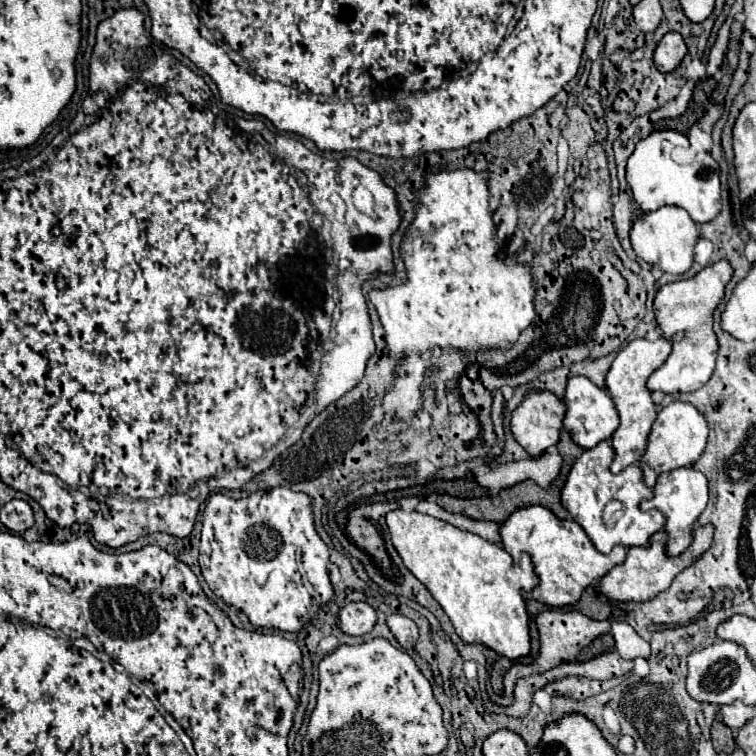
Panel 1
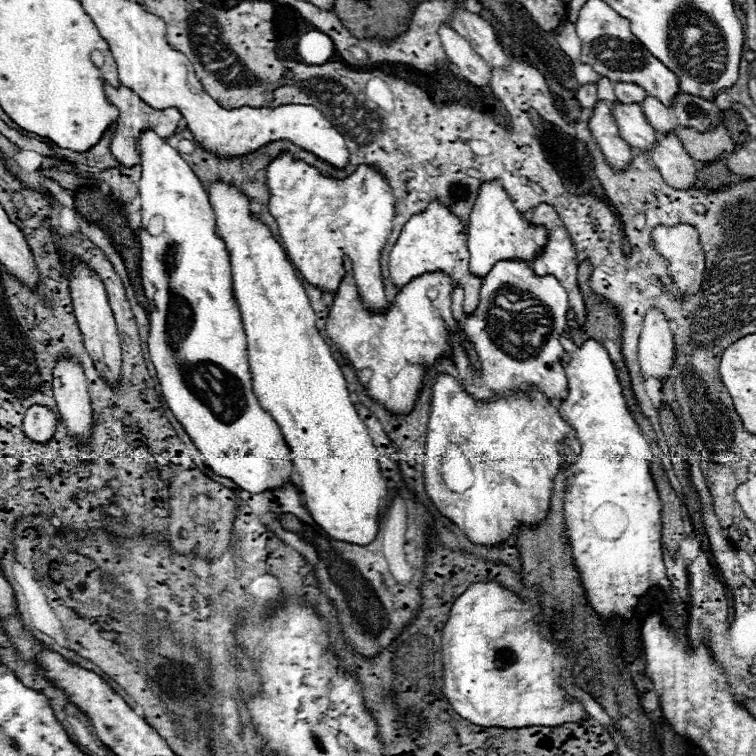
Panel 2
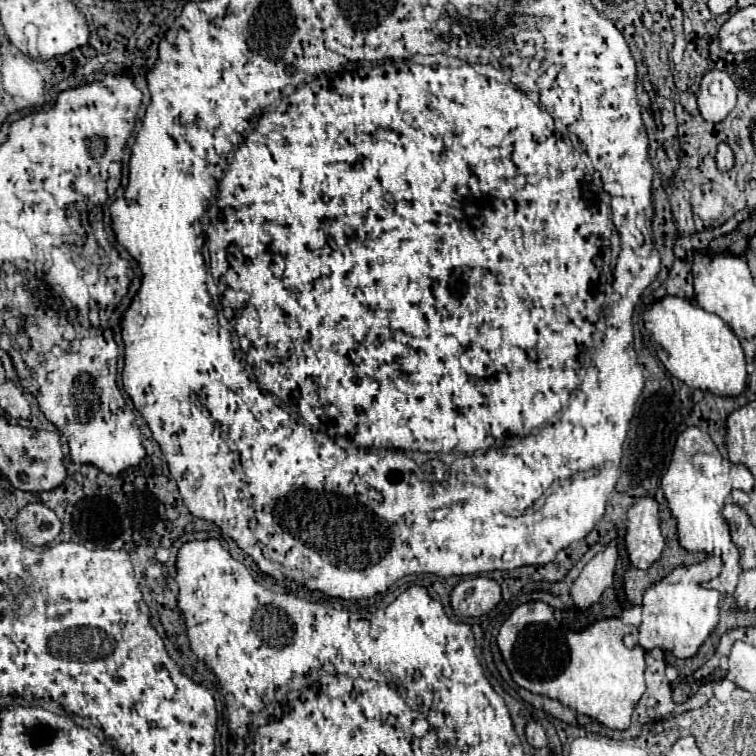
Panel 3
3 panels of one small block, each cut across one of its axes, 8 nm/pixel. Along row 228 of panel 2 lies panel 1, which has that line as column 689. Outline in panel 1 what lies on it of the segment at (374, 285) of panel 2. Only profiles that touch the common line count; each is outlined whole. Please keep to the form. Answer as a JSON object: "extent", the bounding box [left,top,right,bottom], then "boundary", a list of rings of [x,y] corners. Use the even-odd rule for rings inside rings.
{"extent":[648,260,732,394],"boundary":[[[720,260],[712,266],[700,270],[694,278],[678,280],[666,284],[658,290],[654,300],[656,320],[664,332],[666,340],[672,340],[674,348],[668,360],[648,378],[650,390],[662,390],[666,394],[672,392],[694,392],[702,388],[716,366],[718,354],[718,338],[714,334],[714,310],[724,298],[724,288],[732,278],[732,266],[728,260]],[[684,334],[684,338],[680,338]]]}

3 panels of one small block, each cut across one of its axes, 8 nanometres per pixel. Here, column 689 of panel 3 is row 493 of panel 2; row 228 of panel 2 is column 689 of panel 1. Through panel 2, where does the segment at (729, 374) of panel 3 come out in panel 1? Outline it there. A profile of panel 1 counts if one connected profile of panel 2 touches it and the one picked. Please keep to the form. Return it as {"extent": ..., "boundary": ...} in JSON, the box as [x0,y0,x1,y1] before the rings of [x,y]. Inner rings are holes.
{"extent":[630,206,700,274],"boundary":[[[662,206],[654,212],[640,216],[634,222],[632,232],[630,232],[634,252],[644,262],[648,262],[668,274],[684,274],[690,270],[690,266],[694,262],[694,246],[696,246],[698,238],[700,238],[700,234],[698,234],[696,222],[688,216],[686,210],[676,208],[676,206]]]}

